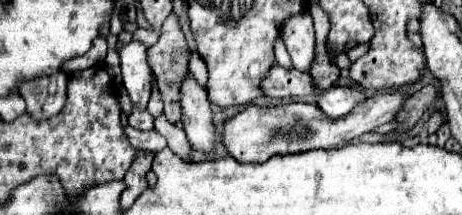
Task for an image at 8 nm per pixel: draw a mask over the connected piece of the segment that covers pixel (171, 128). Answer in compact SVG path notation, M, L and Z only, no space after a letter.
M162 113L160 117L156 117L154 123L156 123L156 131L168 141L168 147L170 147L176 155L180 155L184 161L190 161L190 145L188 145L186 133L184 133L180 127L176 127L174 123L170 123L170 121L164 117L164 113Z

